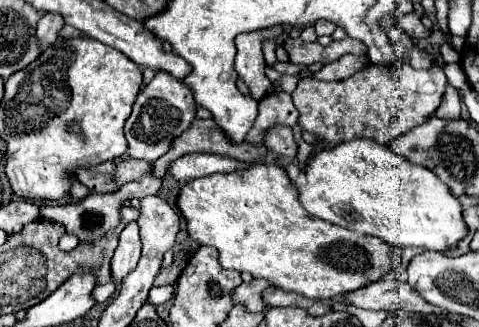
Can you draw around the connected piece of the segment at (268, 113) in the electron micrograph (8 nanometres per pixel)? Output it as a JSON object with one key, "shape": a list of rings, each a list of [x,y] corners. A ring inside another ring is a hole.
{"shape":[[[268,93],[260,99],[258,105],[258,117],[244,137],[244,141],[252,145],[264,145],[264,133],[274,125],[294,127],[298,123],[298,109],[294,107],[288,93]]]}

